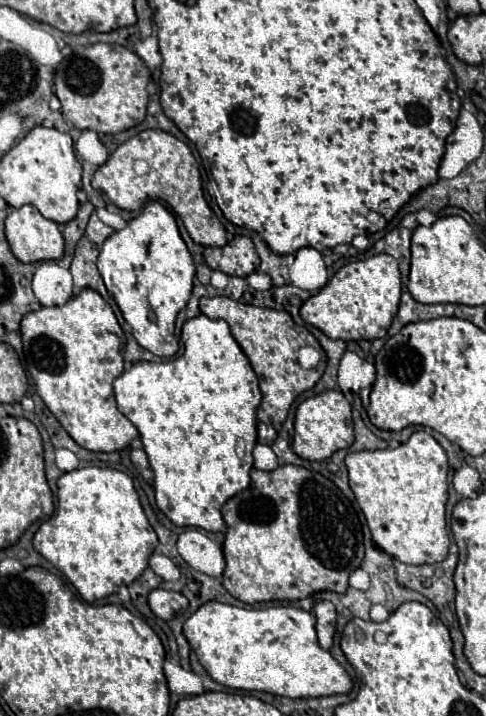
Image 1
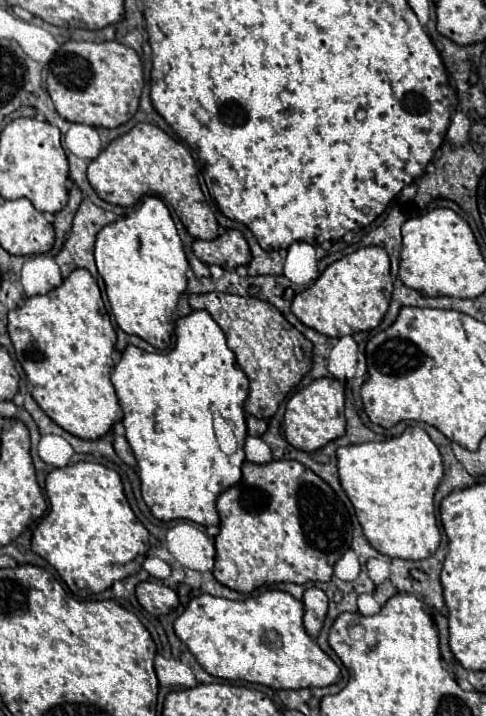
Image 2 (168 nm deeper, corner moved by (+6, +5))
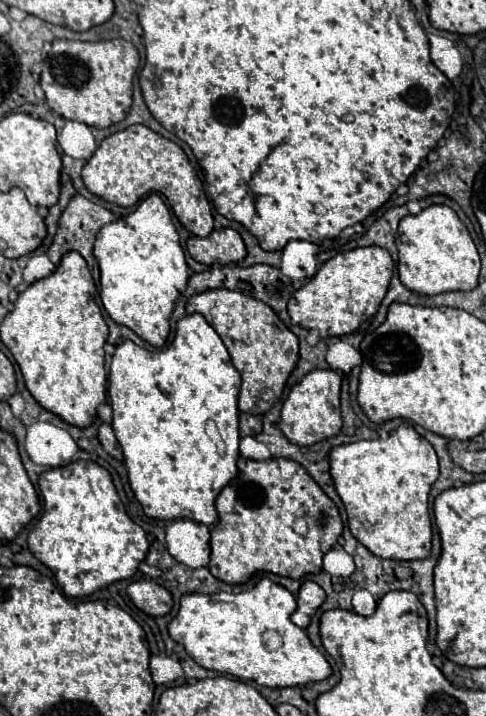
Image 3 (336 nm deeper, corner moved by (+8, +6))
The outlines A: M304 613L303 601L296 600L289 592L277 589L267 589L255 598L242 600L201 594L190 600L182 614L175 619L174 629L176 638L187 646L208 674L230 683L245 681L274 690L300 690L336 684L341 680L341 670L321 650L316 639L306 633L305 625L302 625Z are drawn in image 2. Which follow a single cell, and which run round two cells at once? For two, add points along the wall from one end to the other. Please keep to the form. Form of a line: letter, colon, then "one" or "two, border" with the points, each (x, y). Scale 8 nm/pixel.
A: one

